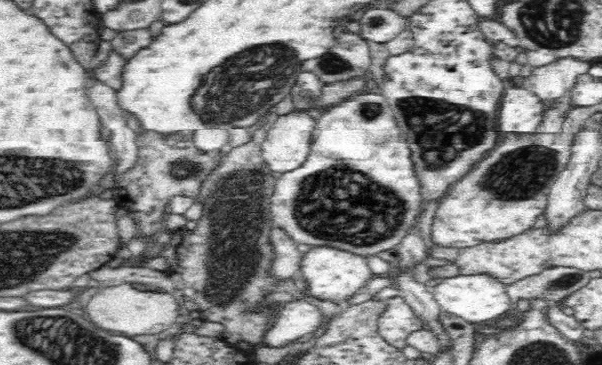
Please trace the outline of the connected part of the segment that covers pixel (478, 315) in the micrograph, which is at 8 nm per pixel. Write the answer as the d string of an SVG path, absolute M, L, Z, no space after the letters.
M483 274L443 278L438 280L438 283L432 289L432 293L442 311L449 312L473 324L492 322L501 318L510 310L511 305L506 284L496 281L495 278L488 278Z

